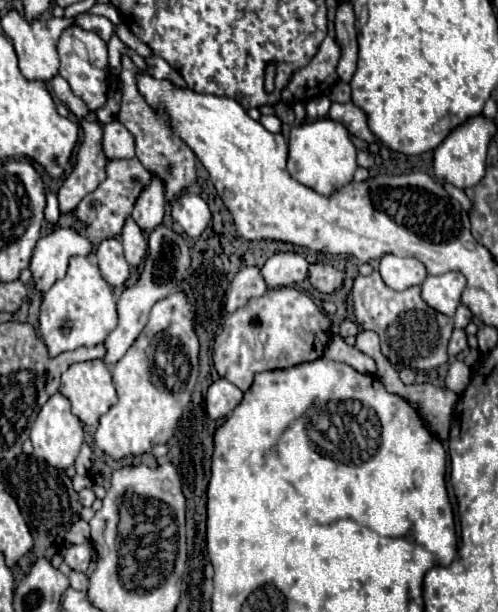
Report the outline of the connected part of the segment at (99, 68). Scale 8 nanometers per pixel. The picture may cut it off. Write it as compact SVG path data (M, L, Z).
M70 26L62 32L58 40L58 56L60 56L60 74L68 80L72 92L86 102L86 106L94 112L104 106L108 94L108 50L106 42L96 34L82 30L78 26Z

